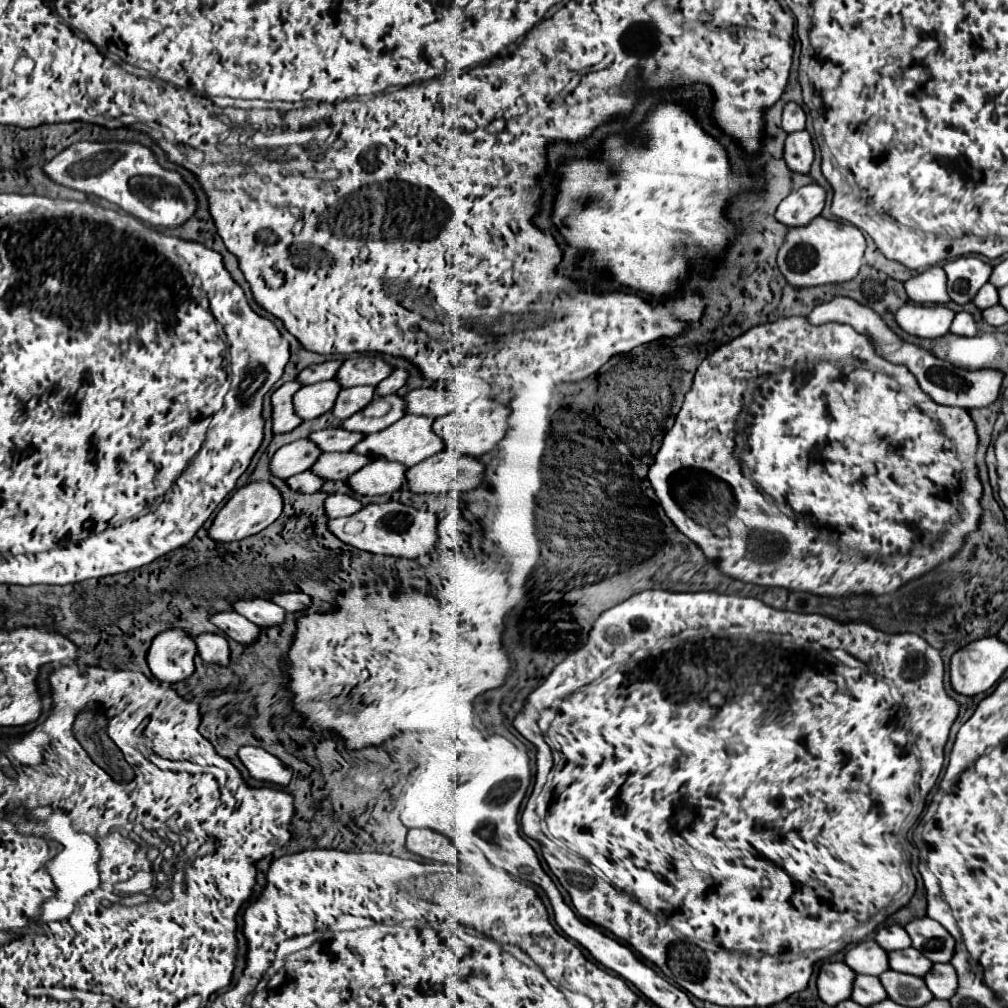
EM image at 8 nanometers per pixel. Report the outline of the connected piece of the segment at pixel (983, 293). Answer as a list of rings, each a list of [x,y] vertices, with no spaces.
[[[991,283],[983,285],[983,287],[979,289],[979,293],[977,293],[977,297],[975,297],[975,301],[973,301],[973,303],[975,303],[979,309],[987,309],[987,307],[997,305],[997,303],[999,303],[997,289],[995,289]]]

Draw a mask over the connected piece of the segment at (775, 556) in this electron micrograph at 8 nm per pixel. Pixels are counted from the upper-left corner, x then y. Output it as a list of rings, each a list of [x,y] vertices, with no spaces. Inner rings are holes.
[[[787,317],[773,323],[757,325],[703,359],[695,373],[693,387],[685,395],[685,403],[675,419],[675,425],[667,431],[663,445],[655,455],[655,463],[649,469],[649,481],[667,517],[675,521],[675,527],[693,543],[697,543],[703,549],[705,557],[713,561],[727,577],[739,579],[743,583],[785,587],[791,591],[809,591],[827,597],[843,597],[849,593],[883,595],[899,589],[903,583],[947,561],[965,544],[964,539],[969,531],[977,527],[981,513],[981,483],[975,469],[975,451],[977,433],[969,413],[961,407],[937,405],[919,389],[915,377],[907,371],[907,367],[891,365],[889,361],[881,359],[875,353],[869,337],[857,333],[849,325],[827,323],[813,327],[807,323],[805,317]],[[737,437],[749,449],[745,451],[743,459],[733,455],[733,449],[737,449]]]

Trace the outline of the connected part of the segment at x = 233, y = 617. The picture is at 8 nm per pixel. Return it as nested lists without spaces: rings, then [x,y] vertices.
[[[223,611],[223,613],[215,613],[215,617],[211,617],[211,623],[221,629],[225,635],[229,635],[233,641],[237,643],[251,643],[259,637],[259,627],[255,627],[249,619],[245,619],[243,615],[235,613],[235,611]]]

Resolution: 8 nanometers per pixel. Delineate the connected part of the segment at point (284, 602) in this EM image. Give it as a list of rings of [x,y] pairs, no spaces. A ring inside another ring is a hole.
[[[277,593],[271,597],[273,603],[277,603],[279,607],[283,607],[287,613],[295,613],[295,611],[303,611],[307,607],[313,605],[311,597],[305,593]]]

